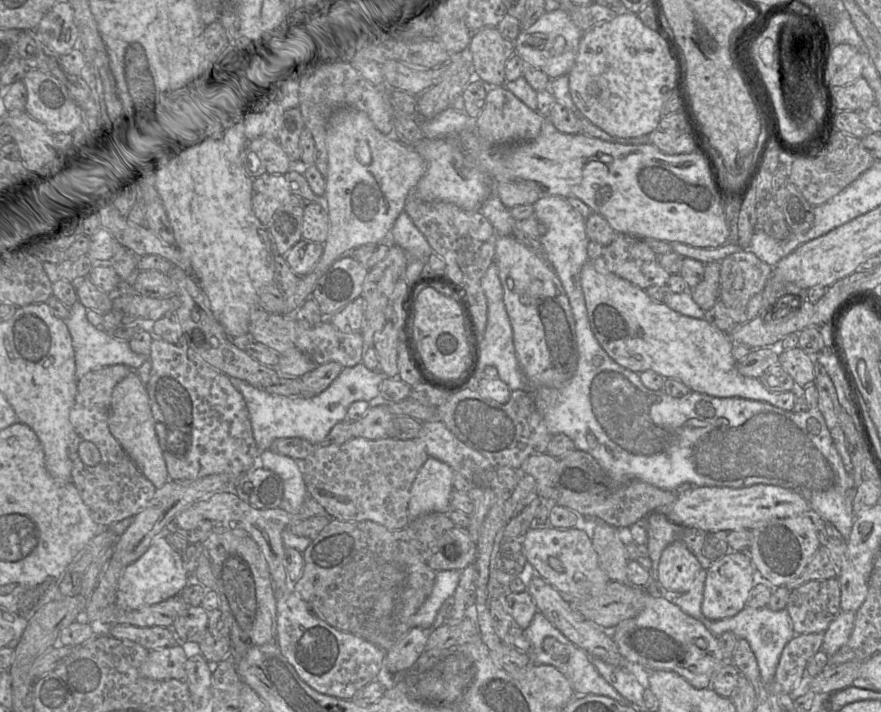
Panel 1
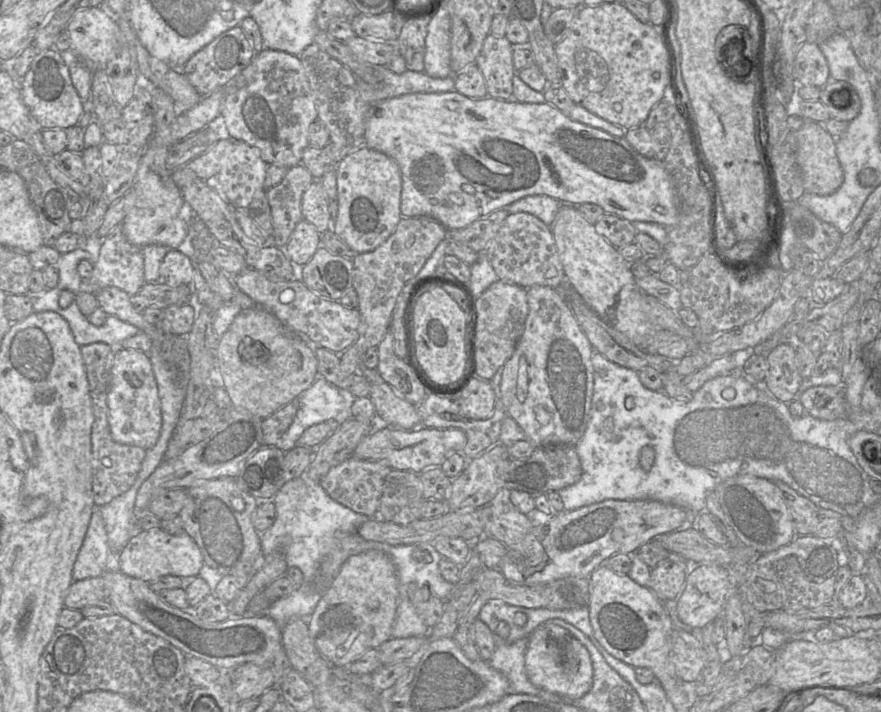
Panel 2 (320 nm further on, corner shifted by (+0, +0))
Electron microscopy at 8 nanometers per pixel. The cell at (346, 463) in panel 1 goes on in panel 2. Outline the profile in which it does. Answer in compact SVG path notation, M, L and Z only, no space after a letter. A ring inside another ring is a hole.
M351 456L341 464L332 467L328 473L322 477L320 485L327 492L327 494L340 504L352 509L353 511L364 514L371 519L382 519L386 521L384 516L380 514L380 499L383 492L383 486L386 476L390 473L392 468L387 463L379 461L369 461L358 459L355 456Z

